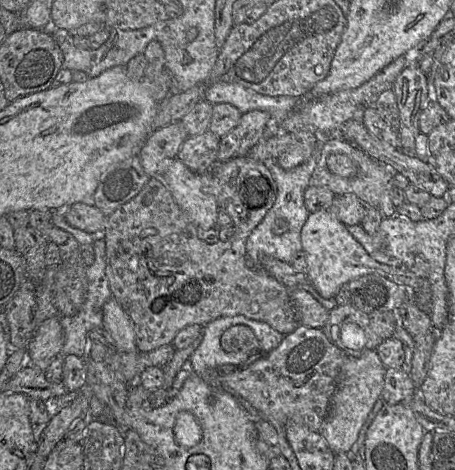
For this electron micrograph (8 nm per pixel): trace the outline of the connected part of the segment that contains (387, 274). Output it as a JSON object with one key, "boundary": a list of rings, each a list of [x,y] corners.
{"boundary":[[[330,209],[309,213],[301,230],[301,244],[305,252],[309,281],[324,298],[335,298],[341,286],[367,274],[383,276],[398,285],[411,287],[416,292],[431,292],[427,278],[420,277],[407,268],[389,266],[372,259]]]}

